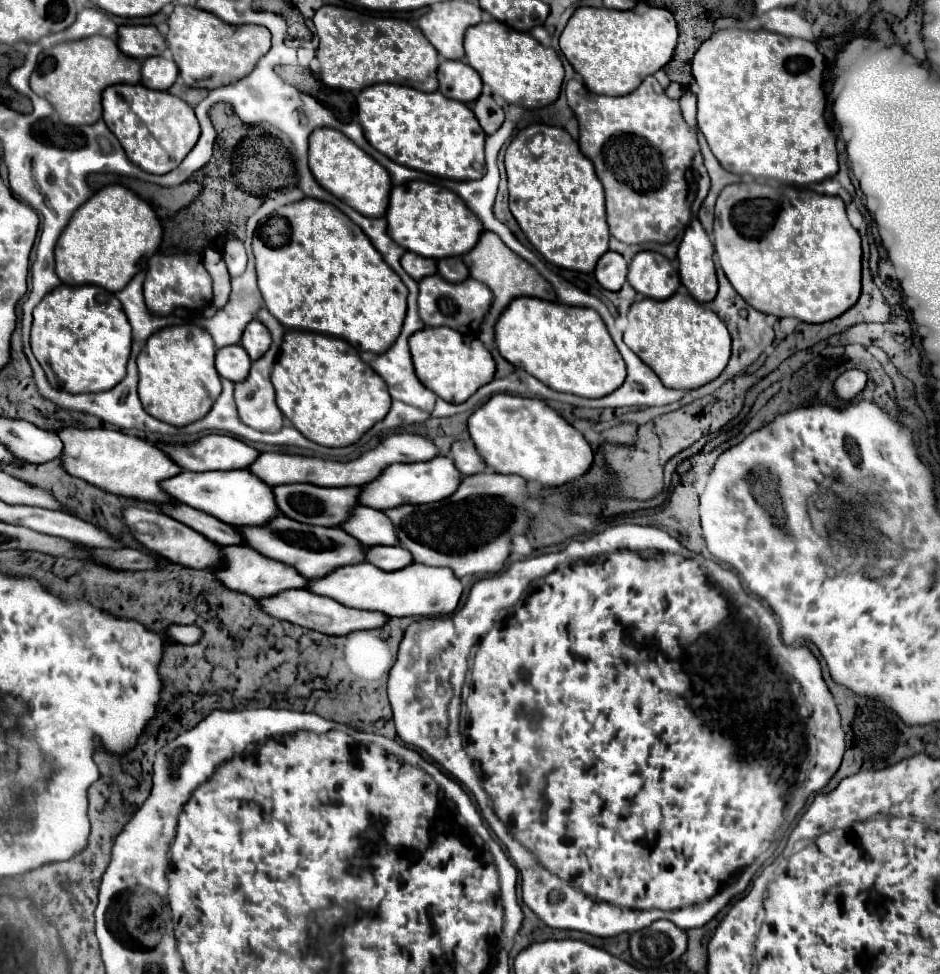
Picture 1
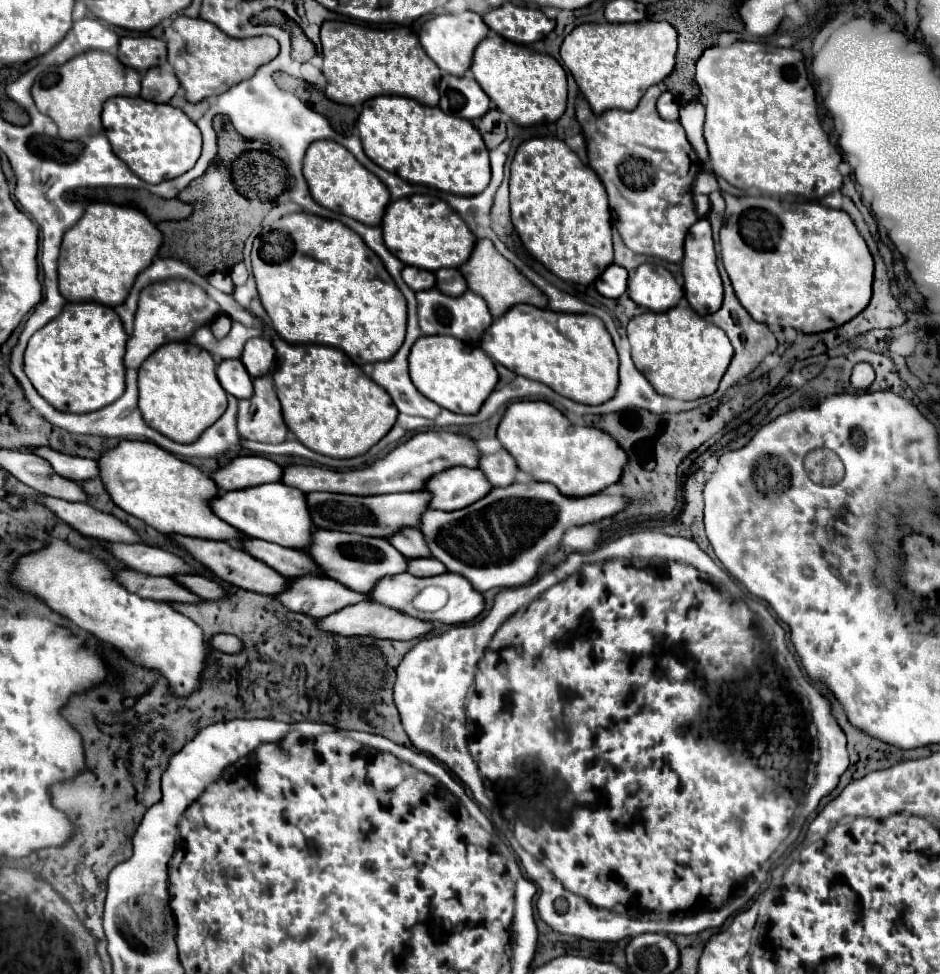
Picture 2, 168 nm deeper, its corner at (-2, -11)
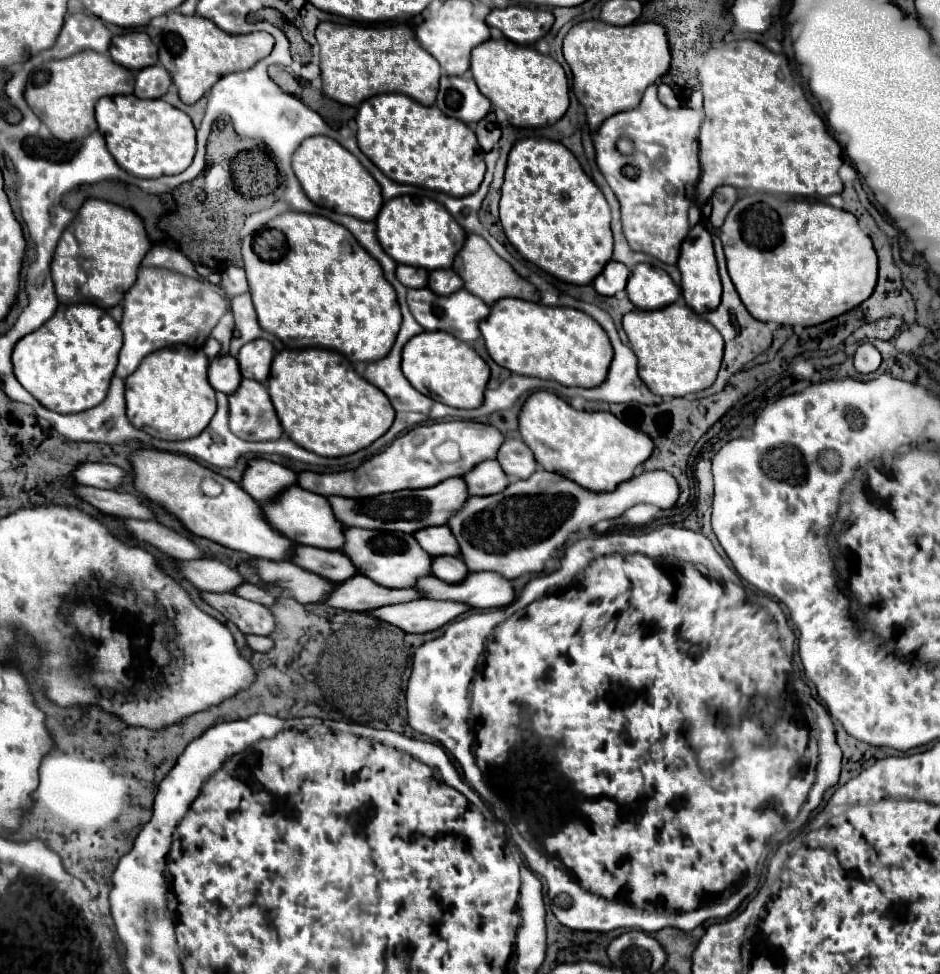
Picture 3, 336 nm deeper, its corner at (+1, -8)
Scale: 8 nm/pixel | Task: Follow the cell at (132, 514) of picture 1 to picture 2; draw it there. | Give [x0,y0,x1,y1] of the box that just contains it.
[172,535,290,595]

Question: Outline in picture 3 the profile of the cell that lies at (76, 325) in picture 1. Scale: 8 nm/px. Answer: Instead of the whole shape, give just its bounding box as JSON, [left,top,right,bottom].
[13,304,121,414]

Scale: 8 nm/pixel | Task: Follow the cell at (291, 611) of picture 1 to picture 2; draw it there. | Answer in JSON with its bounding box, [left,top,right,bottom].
[320,601,436,641]

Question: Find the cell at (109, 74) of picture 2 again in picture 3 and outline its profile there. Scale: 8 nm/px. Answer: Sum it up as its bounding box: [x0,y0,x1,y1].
[25,50,133,142]

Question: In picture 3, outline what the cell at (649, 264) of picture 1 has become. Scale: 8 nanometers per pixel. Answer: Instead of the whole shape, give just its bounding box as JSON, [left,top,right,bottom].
[625,264,681,310]

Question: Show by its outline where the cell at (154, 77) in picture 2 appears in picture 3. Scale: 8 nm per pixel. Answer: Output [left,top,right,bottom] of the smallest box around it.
[135,66,171,98]

